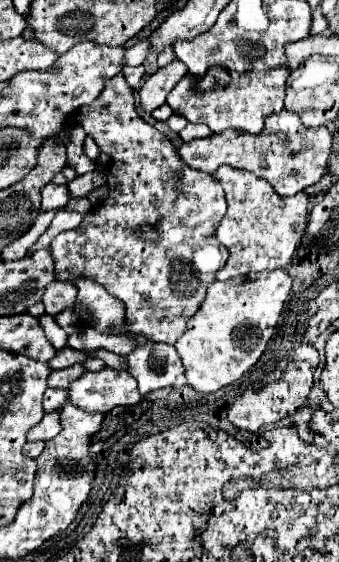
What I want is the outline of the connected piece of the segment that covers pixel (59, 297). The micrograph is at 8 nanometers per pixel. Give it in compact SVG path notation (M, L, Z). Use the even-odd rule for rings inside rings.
M60 280L50 282L46 286L44 298L42 298L46 312L50 316L58 316L62 310L66 310L66 308L70 308L74 304L76 294L78 294L78 290L70 282L60 282Z

